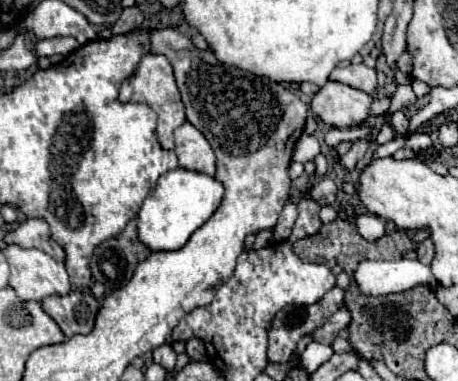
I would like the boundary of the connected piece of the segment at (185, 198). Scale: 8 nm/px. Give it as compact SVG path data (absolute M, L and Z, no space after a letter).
M184 168L170 170L158 178L154 192L144 200L138 212L138 240L152 252L180 250L188 238L214 214L222 202L224 188L216 178Z

